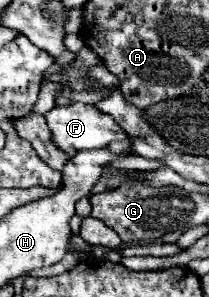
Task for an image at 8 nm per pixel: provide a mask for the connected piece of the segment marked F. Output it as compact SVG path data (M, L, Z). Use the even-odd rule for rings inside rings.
M70 104L70 106L54 106L54 110L50 110L46 114L46 122L52 130L52 138L54 144L66 152L68 156L74 156L80 150L94 150L94 148L106 148L110 142L114 140L124 140L128 134L114 122L112 116L102 114L98 108L94 106L86 106L86 104Z

